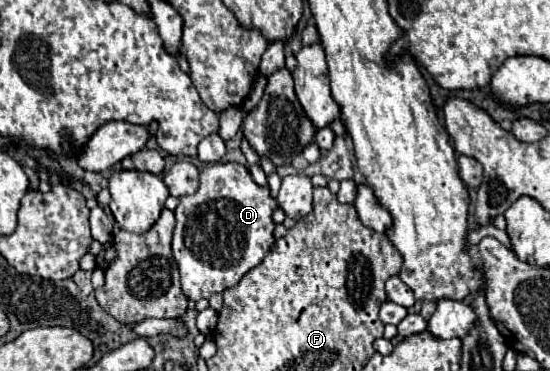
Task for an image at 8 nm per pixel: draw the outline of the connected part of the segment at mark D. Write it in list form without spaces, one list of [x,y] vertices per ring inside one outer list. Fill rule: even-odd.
[[[217,162],[207,164],[201,170],[199,190],[191,196],[179,198],[179,206],[175,208],[177,224],[173,232],[173,254],[181,272],[181,290],[189,300],[211,298],[213,294],[221,294],[227,288],[239,284],[239,280],[255,266],[259,266],[267,252],[275,246],[275,222],[273,212],[277,208],[277,200],[271,196],[267,186],[259,186],[249,170],[237,162]]]

